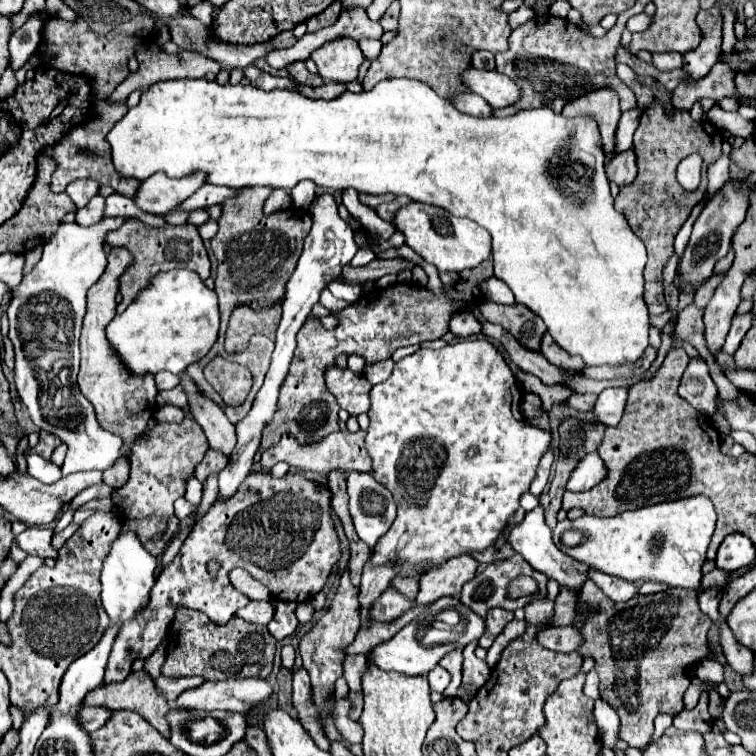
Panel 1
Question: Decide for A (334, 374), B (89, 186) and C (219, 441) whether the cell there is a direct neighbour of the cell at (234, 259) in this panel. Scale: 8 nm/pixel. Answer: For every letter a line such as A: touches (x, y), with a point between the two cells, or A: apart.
A: apart
B: apart
C: touches (195, 383)

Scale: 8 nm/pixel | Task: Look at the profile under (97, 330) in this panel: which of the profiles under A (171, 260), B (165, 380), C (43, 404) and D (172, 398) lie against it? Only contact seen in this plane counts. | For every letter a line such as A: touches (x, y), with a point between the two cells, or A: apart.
A: touches (127, 266)
B: touches (155, 384)
C: touches (80, 361)
D: touches (155, 399)

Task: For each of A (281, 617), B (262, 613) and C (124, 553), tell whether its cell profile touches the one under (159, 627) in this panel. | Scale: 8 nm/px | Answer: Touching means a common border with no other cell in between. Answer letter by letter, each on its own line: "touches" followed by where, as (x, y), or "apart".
A: touches (288, 601)
B: touches (241, 607)
C: touches (147, 604)

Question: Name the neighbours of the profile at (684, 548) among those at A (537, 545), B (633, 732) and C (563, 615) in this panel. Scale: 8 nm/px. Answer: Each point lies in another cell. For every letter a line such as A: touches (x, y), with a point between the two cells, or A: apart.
A: touches (566, 553)
B: touches (685, 587)
C: apart

